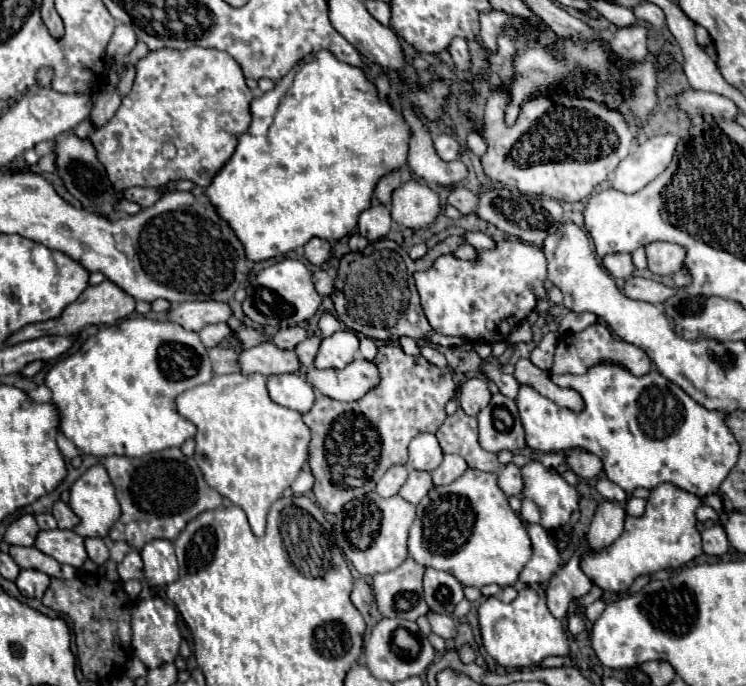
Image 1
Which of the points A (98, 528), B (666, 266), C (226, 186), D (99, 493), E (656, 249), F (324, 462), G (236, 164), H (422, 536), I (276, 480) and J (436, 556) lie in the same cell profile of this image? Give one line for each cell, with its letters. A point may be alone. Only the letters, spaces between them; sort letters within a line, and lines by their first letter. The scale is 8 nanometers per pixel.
A D
B E
C G
F
H J
I

